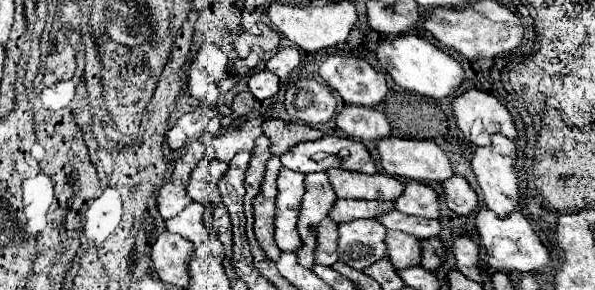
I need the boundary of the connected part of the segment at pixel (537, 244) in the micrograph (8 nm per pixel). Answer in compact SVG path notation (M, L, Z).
M480 209L476 213L476 231L480 237L480 247L484 249L484 261L494 271L536 271L540 267L546 267L550 261L548 249L542 245L542 241L532 231L530 223L520 213L510 213L508 217L496 217L488 209Z

